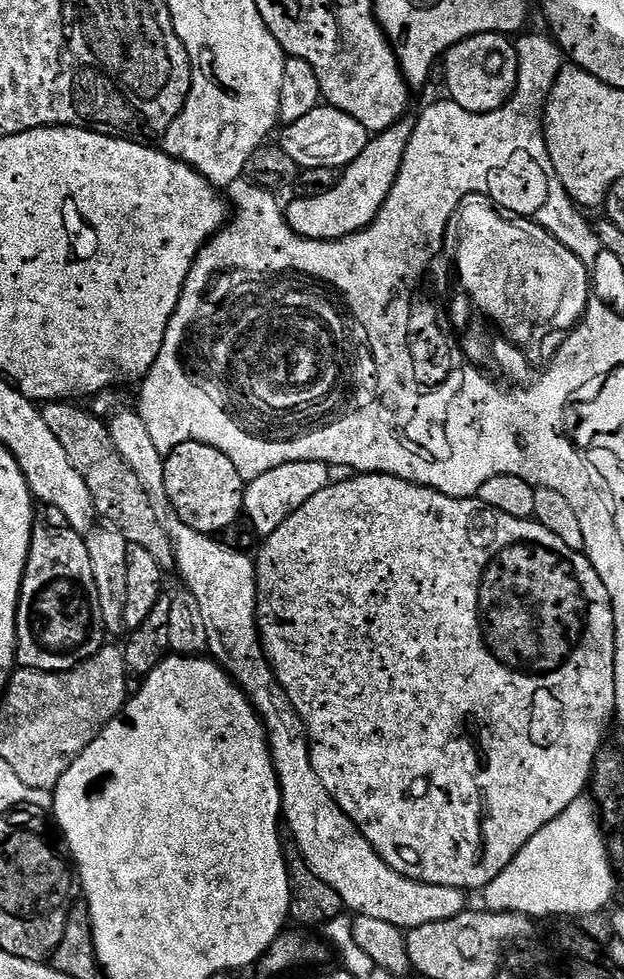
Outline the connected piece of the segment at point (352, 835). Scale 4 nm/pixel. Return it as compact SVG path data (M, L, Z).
M181 520L167 521L168 537L176 554L175 569L185 580L187 591L198 598L206 625L207 655L220 664L246 694L268 733L268 749L274 770L280 776L282 820L291 839L300 847L306 862L342 898L345 909L356 916L379 918L402 930L426 926L426 922L446 922L465 911L465 893L458 888L423 884L398 874L365 843L364 836L330 798L322 778L314 774L308 749L308 731L294 710L294 702L282 690L272 664L260 641L256 621L256 561L228 544L219 544L215 535L199 532Z

